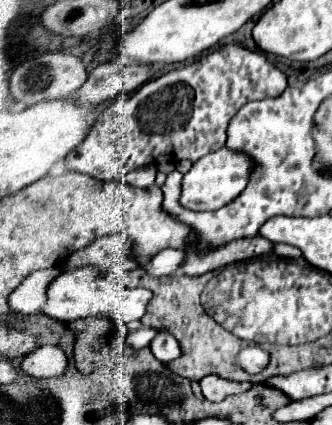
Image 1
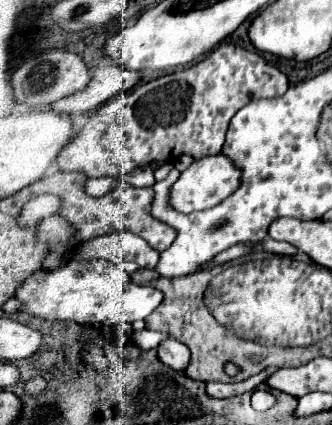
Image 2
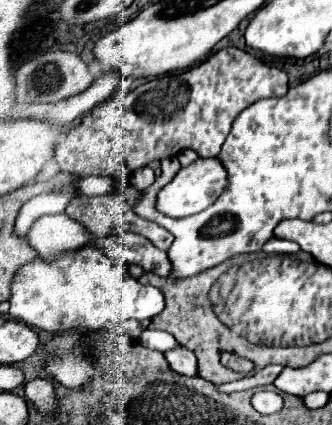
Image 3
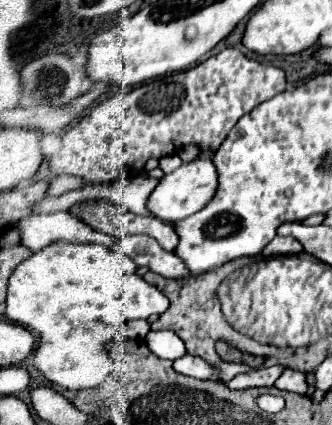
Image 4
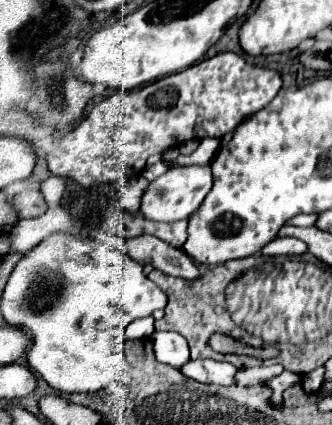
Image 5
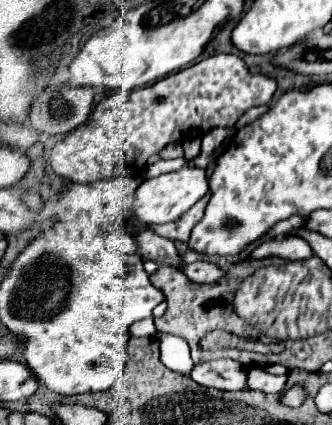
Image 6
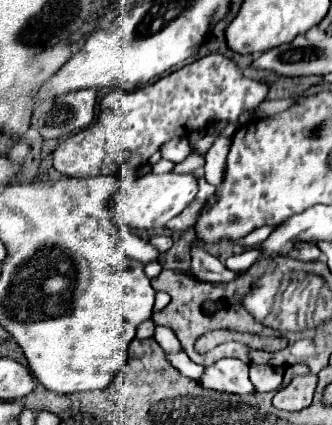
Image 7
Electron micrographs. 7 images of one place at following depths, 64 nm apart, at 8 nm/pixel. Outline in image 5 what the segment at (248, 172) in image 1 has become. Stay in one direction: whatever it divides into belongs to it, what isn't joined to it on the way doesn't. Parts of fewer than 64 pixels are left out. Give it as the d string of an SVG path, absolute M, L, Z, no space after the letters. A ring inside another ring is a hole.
M178 166L150 182L150 188L142 196L140 210L146 218L158 222L174 222L188 218L206 198L212 188L212 170L210 166Z

